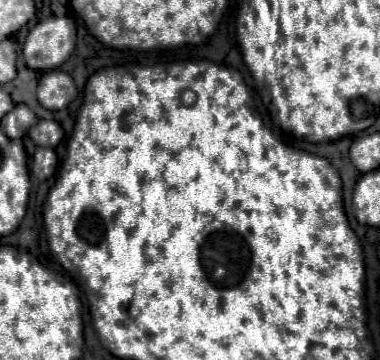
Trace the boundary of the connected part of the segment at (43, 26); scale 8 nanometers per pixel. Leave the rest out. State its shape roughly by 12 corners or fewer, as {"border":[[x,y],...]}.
{"border":[[70,18],[38,22],[22,48],[26,66],[62,66],[76,40]]}

